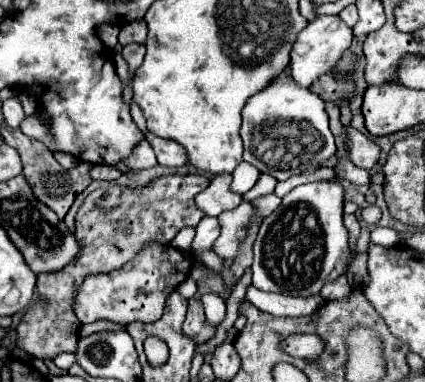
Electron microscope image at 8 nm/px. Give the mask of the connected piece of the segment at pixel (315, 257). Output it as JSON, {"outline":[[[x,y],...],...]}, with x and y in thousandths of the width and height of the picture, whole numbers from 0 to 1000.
{"outline":[[[748,471],[696,487],[664,534],[612,586],[598,634],[593,743],[621,764],[739,775],[767,738],[786,738],[819,707],[819,602],[805,586],[809,497],[795,476]]]}

